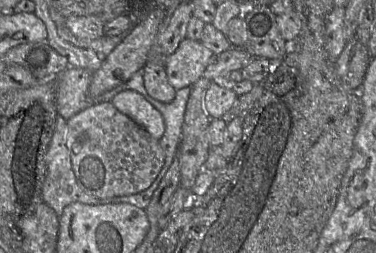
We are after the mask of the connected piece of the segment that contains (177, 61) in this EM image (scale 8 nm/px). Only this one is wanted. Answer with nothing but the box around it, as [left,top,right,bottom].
[165,37,215,89]

